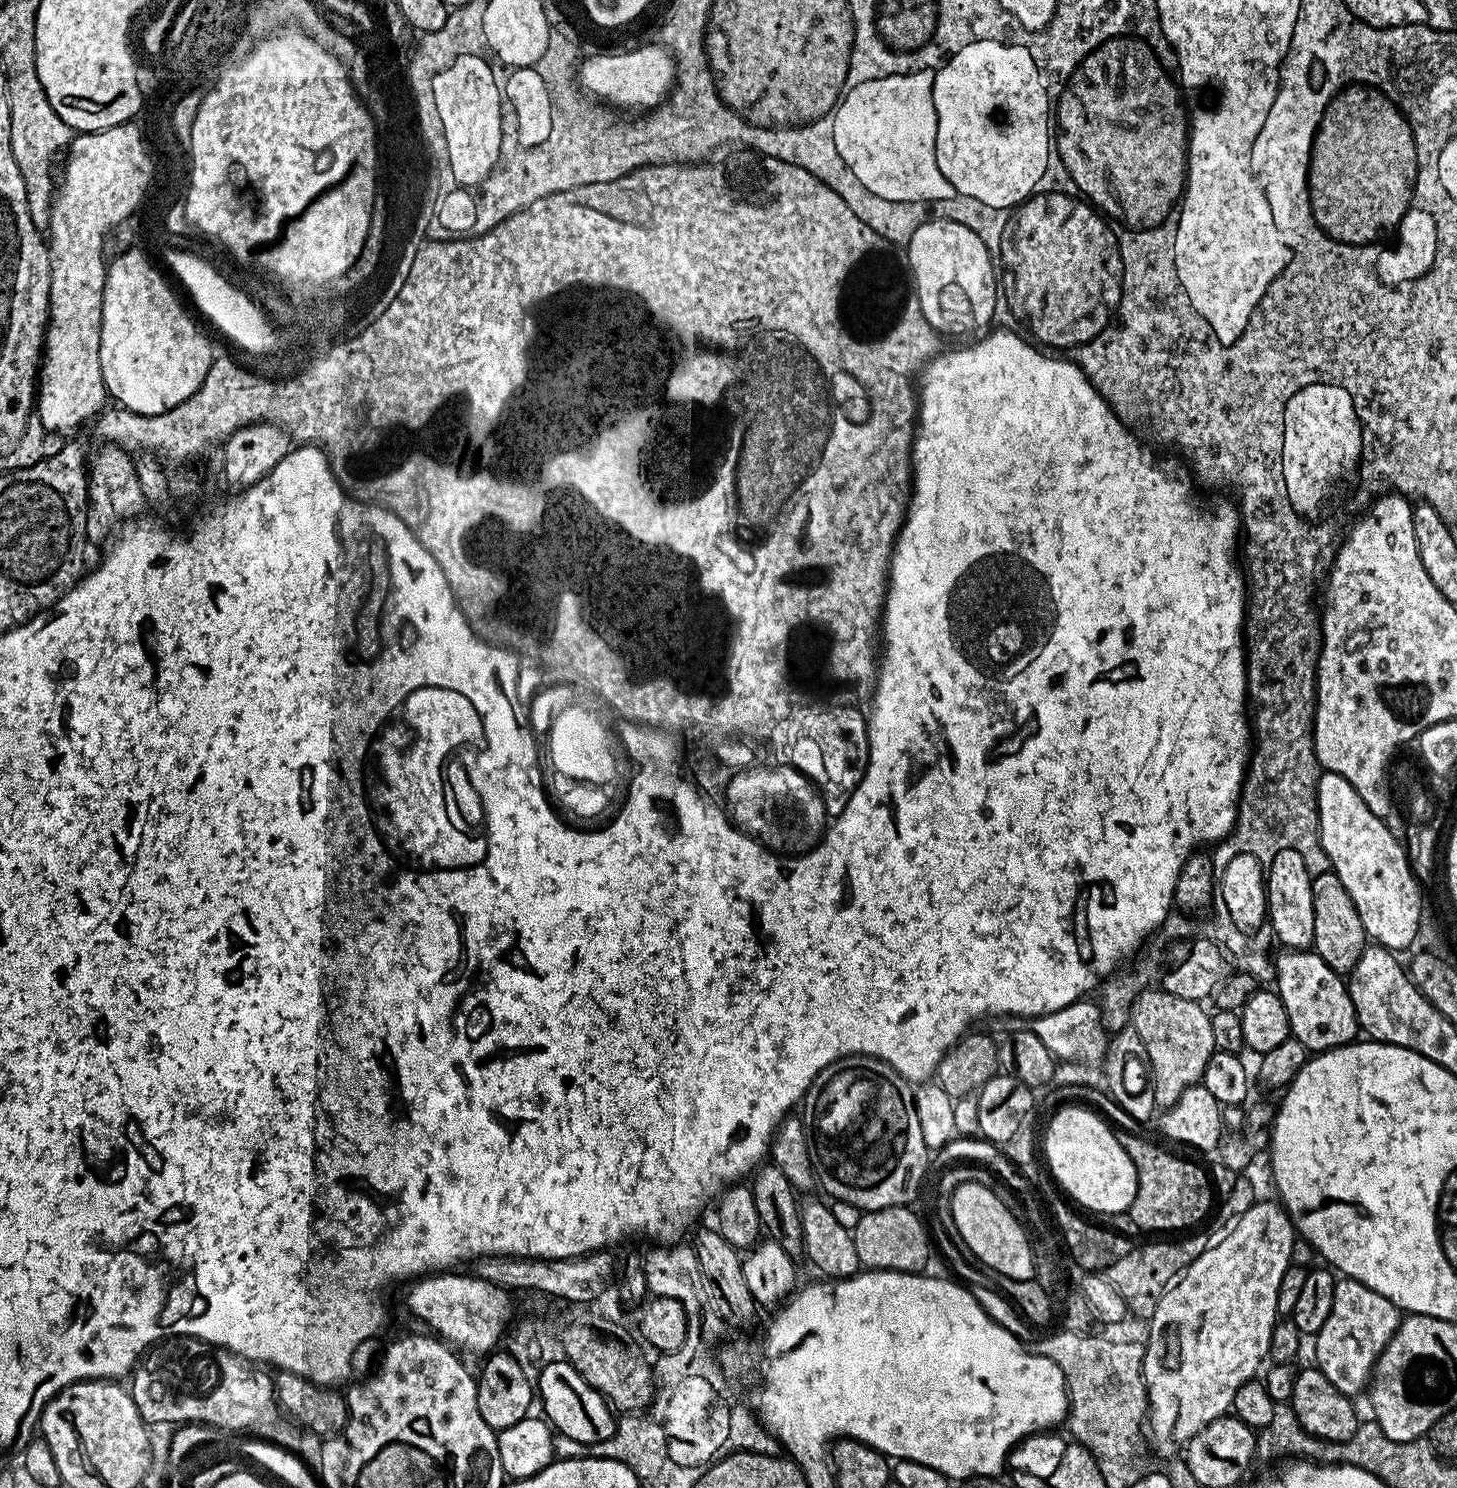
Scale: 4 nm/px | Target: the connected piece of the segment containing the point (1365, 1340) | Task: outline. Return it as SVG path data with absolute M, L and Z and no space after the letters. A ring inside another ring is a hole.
M1347 1278L1337 1279L1334 1286L1334 1303L1322 1330L1314 1337L1316 1343L1315 1367L1320 1369L1342 1394L1356 1398L1369 1387L1376 1359L1398 1330L1402 1319L1401 1309L1394 1302L1382 1298L1362 1282Z

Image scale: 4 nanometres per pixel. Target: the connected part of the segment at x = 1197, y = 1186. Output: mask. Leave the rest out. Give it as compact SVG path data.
M1122 1130L1116 1132L1118 1142L1122 1142L1122 1150L1126 1150L1126 1154L1130 1154L1130 1162L1134 1162L1134 1170L1138 1174L1138 1194L1134 1194L1134 1202L1128 1208L1126 1213L1127 1219L1130 1218L1138 1227L1144 1232L1176 1232L1179 1228L1188 1228L1191 1224L1196 1224L1204 1215L1211 1213L1214 1208L1214 1200L1212 1204L1212 1184L1208 1181L1208 1176L1195 1164L1192 1160L1183 1160L1180 1156L1175 1156L1172 1152L1167 1152L1164 1148L1159 1148L1156 1144L1151 1144L1148 1140L1143 1140L1140 1136L1135 1136L1132 1132L1123 1132Z

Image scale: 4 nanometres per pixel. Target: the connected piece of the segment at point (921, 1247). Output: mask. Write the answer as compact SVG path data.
M908 1206L883 1208L864 1212L858 1226L851 1231L854 1246L858 1249L861 1269L873 1272L915 1272L923 1273L928 1264L928 1255L934 1252L930 1239L930 1228L920 1221L920 1216Z

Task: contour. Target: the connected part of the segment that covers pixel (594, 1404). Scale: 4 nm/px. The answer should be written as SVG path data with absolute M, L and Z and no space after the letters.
M563 1358L553 1359L544 1369L538 1381L538 1400L544 1403L543 1415L564 1440L588 1444L600 1443L615 1434L617 1417L611 1404L602 1393L594 1390L578 1370Z

